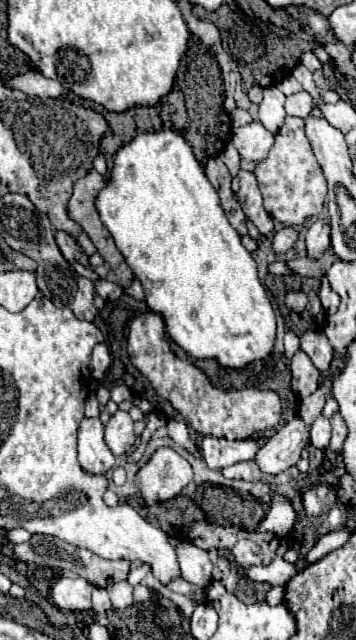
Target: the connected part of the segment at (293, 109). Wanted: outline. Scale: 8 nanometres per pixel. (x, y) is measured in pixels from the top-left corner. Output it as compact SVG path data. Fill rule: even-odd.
M306 90L286 98L286 114L290 114L290 116L308 116L312 106L314 106L312 96Z

